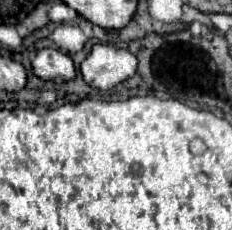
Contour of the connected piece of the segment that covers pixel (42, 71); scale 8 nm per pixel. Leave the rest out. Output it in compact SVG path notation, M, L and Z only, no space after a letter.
M57 48L37 50L37 56L31 60L31 66L35 76L39 76L41 80L55 80L59 76L63 80L75 78L75 66L71 58L65 52L59 52Z

